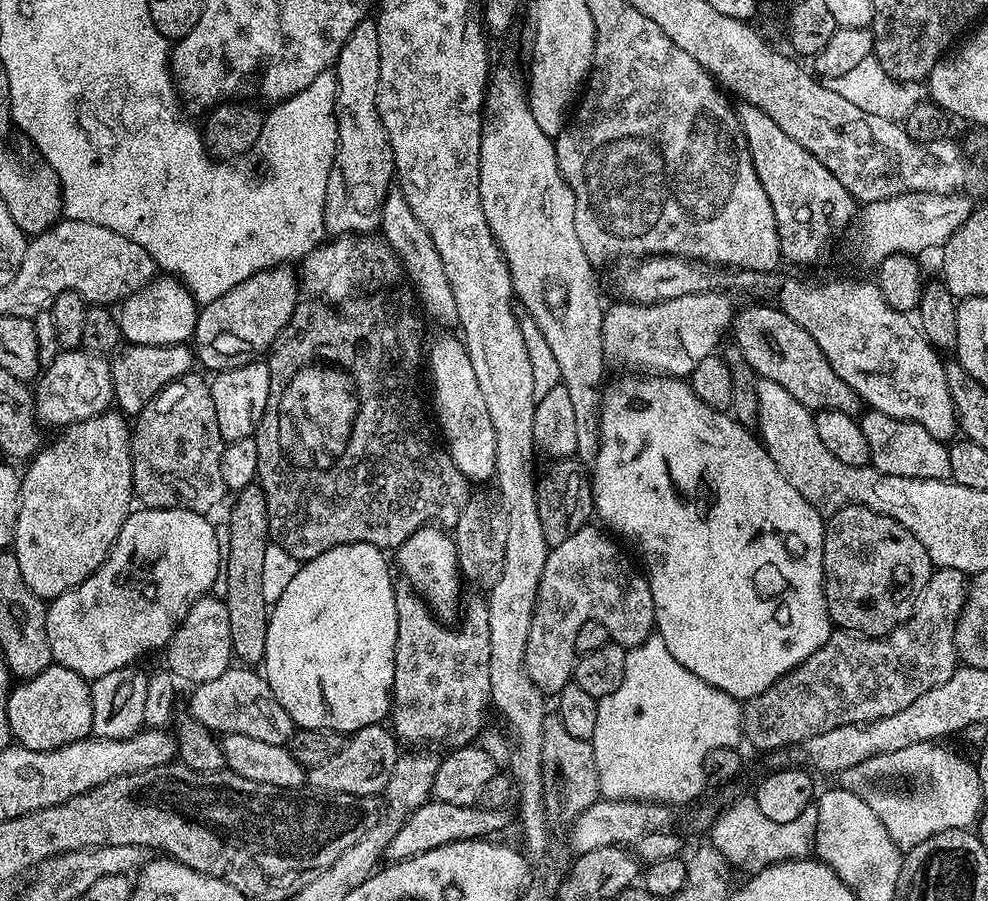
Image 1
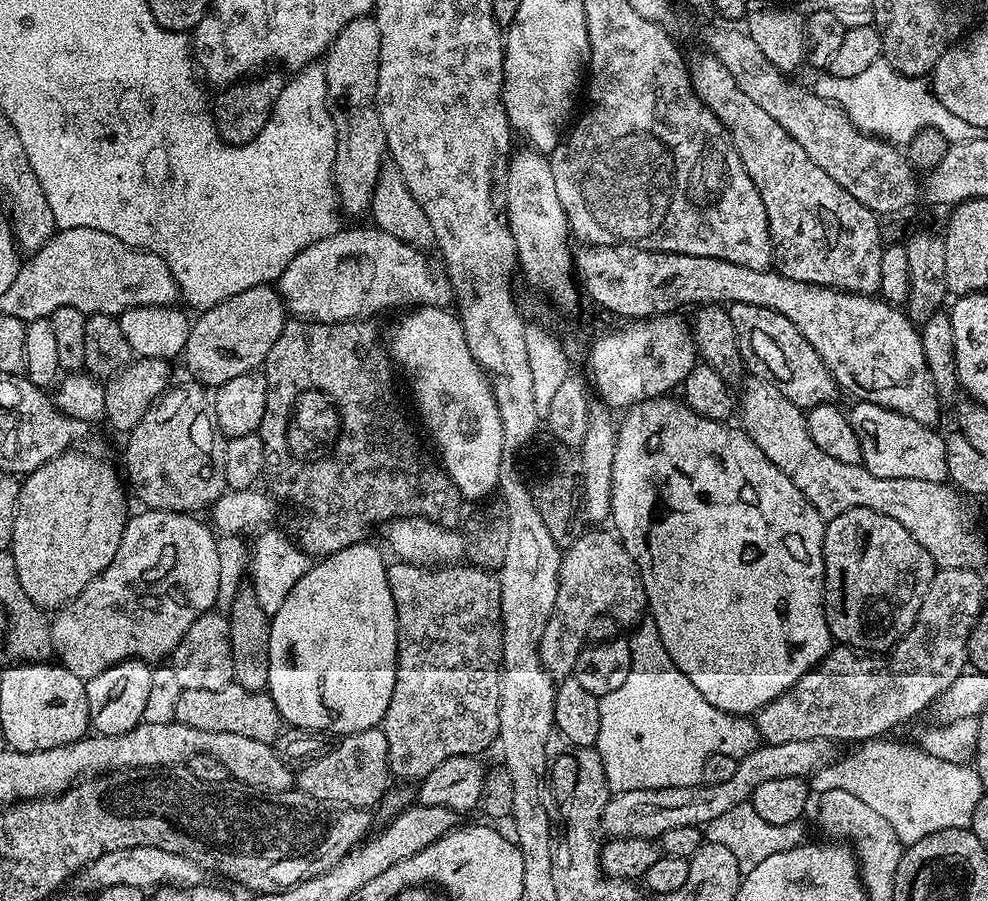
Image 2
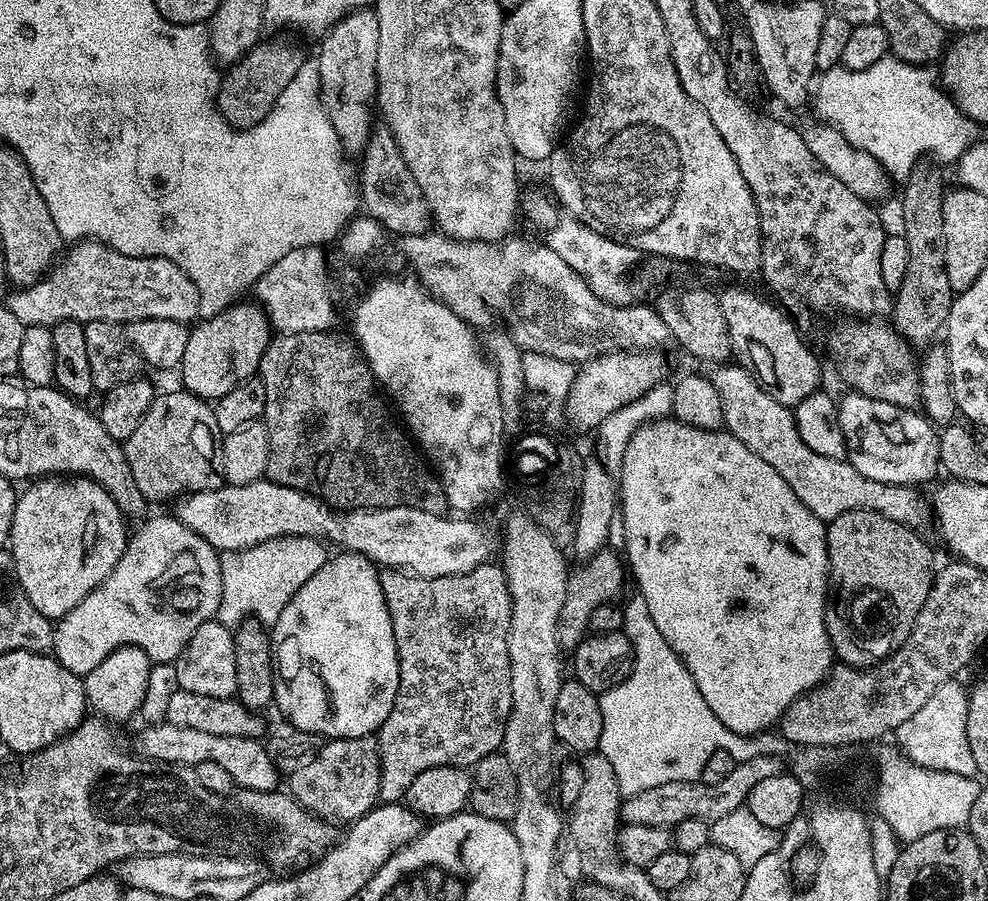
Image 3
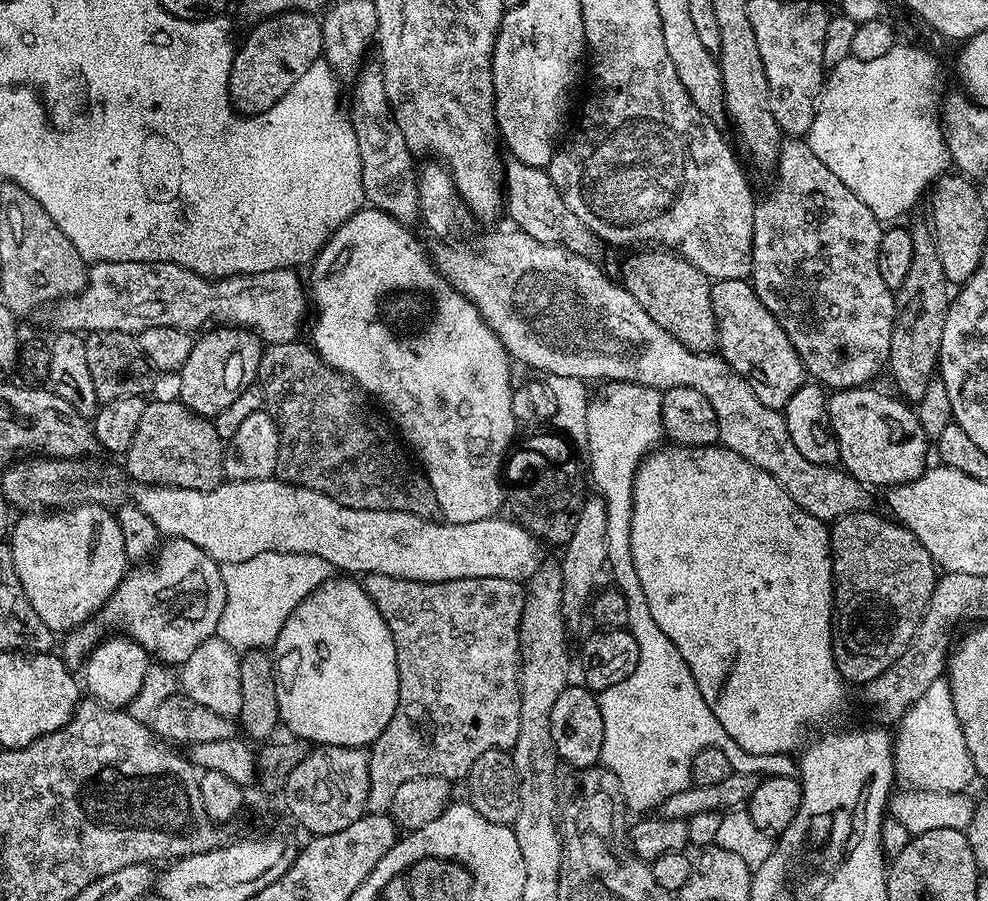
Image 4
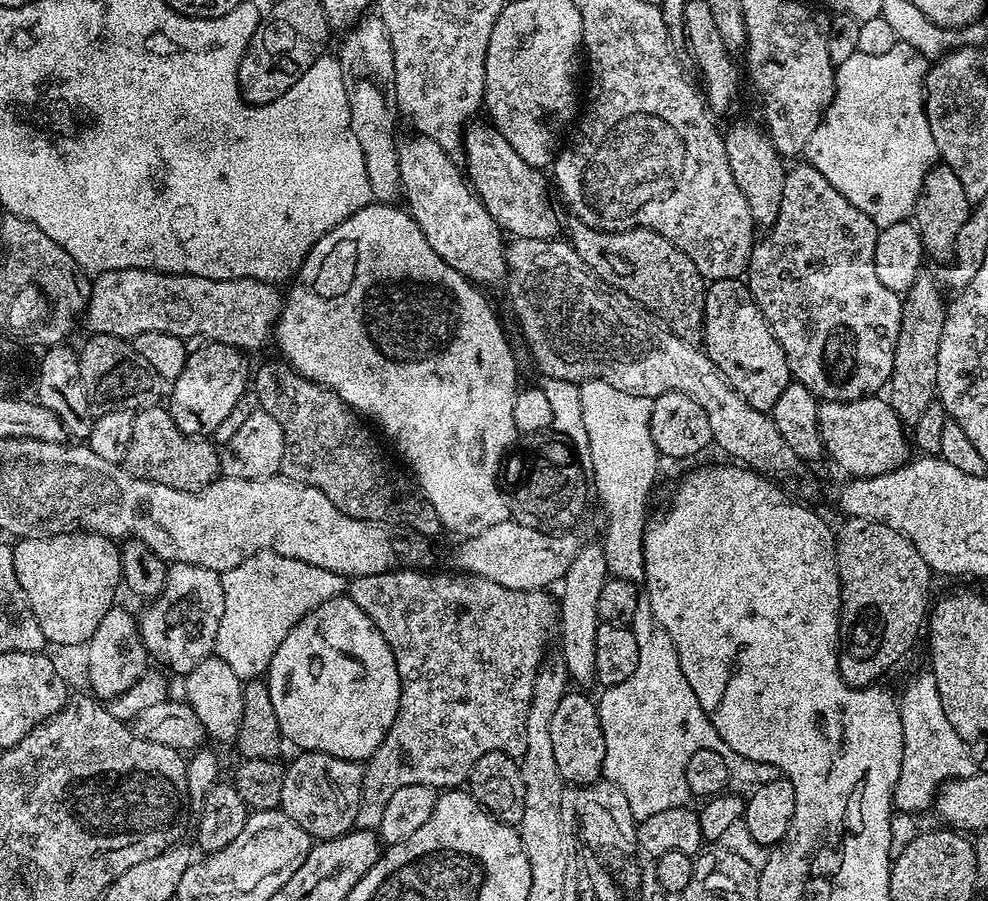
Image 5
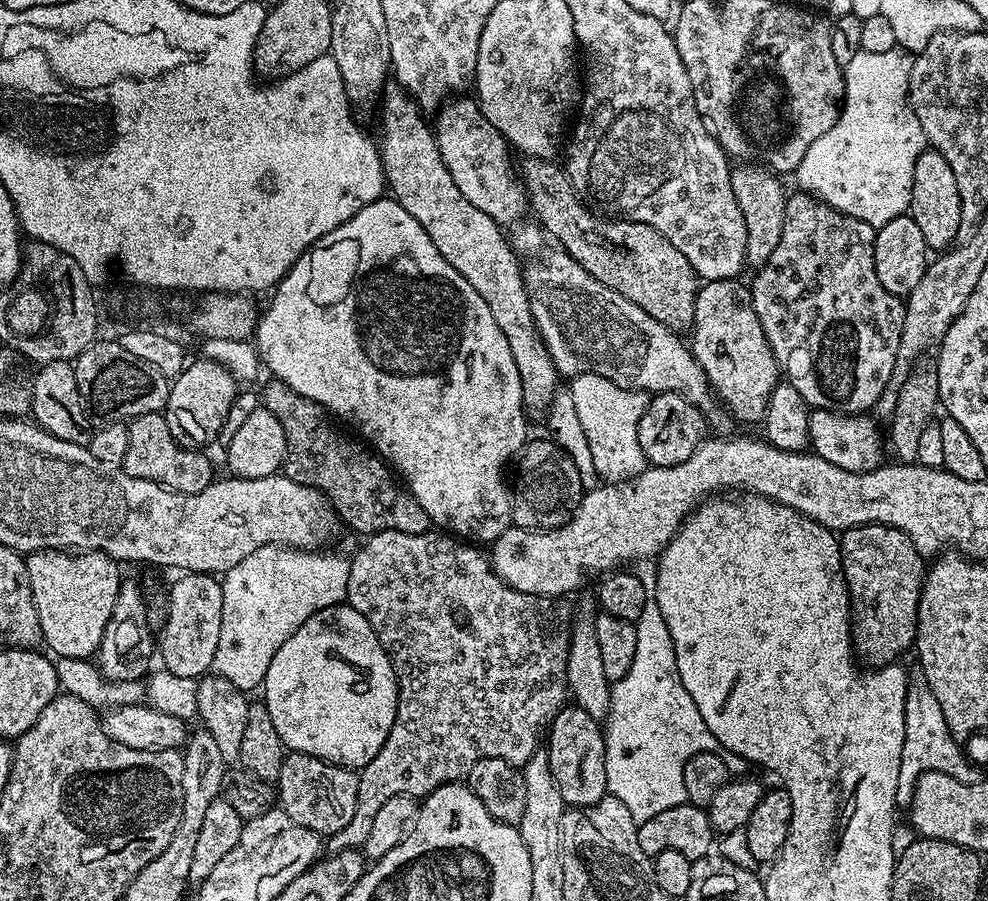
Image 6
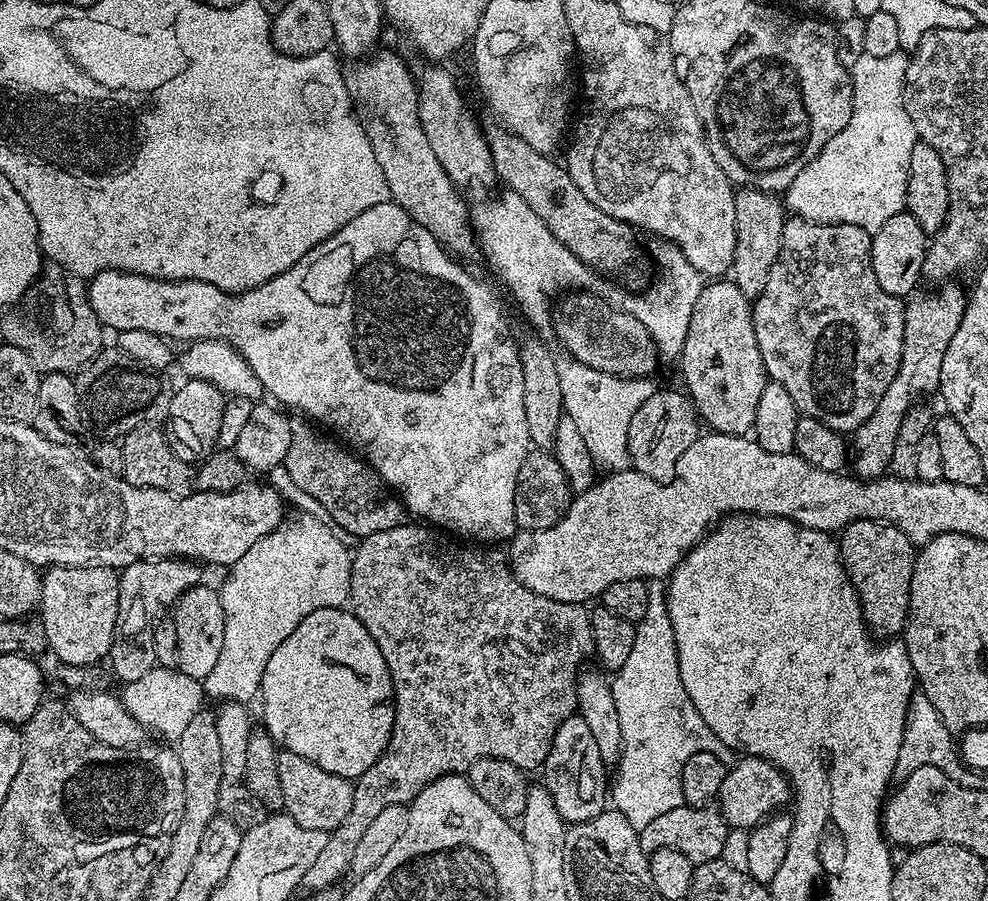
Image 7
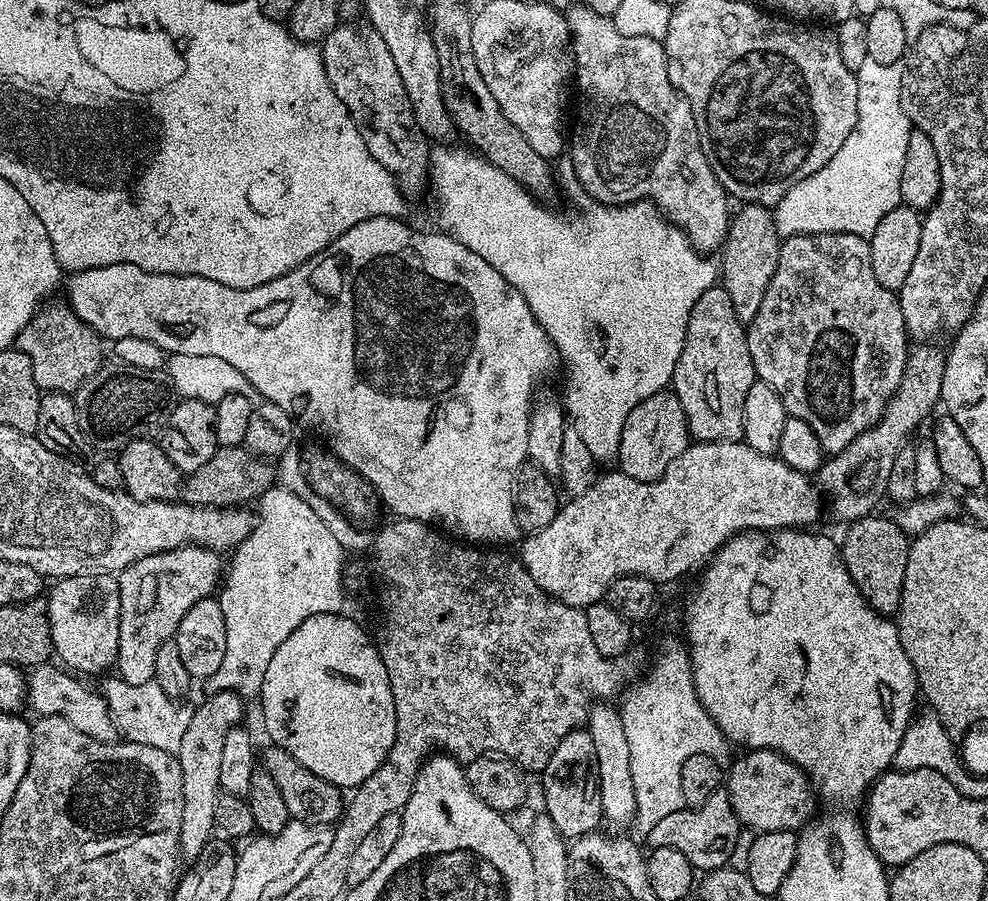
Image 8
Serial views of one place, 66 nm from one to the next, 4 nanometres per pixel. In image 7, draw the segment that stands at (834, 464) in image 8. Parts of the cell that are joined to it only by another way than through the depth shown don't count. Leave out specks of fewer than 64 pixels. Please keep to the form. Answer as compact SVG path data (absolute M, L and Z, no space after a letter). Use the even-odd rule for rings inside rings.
M944 282L937 288L940 288L937 292L928 292L925 296L913 295L904 305L904 337L898 374L894 382L886 386L886 394L882 394L874 414L862 422L850 440L850 468L859 479L879 480L888 472L890 454L894 454L894 442L898 438L898 429L902 427L902 418L906 418L913 404L939 389L942 358L946 346L950 346L950 338L954 338L954 330L958 330L958 322L962 322L969 293L965 289L963 292L956 282Z

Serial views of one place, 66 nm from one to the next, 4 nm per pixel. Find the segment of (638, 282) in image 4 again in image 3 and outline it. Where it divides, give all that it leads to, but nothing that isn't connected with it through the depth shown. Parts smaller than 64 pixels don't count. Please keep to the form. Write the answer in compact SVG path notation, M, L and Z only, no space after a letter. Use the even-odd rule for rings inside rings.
M667 288L654 300L654 307L662 318L667 335L671 339L673 336L694 359L701 360L707 366L723 366L729 363L733 359L732 343L719 295L708 288Z

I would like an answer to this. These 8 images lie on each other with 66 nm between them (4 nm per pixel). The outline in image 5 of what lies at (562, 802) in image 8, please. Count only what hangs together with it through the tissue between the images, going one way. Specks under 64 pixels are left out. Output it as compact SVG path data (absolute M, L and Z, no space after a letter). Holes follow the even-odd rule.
M569 690L550 718L550 742L554 746L554 762L558 762L560 779L572 786L592 784L601 779L606 758L606 738L602 734L600 710L595 699Z

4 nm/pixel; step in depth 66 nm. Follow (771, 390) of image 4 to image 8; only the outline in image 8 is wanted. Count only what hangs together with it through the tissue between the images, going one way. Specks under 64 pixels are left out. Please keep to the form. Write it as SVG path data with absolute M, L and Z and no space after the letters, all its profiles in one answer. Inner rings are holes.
M724 287L707 288L690 310L682 354L670 385L682 402L682 410L686 410L689 437L696 442L743 441L746 396L756 380L746 326L734 314Z

